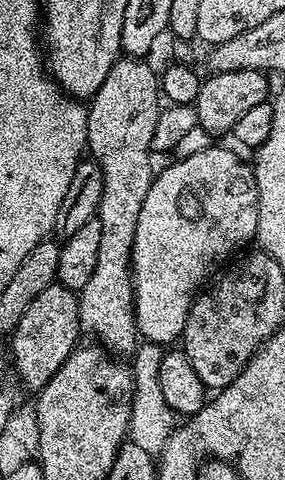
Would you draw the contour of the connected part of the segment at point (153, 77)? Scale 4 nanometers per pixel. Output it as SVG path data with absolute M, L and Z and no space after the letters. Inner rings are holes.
M121 56L110 67L110 75L102 87L87 102L88 110L88 144L87 152L91 160L97 161L102 171L102 203L95 217L102 223L102 240L98 246L98 263L94 266L94 275L86 282L86 287L78 290L80 298L80 328L89 338L95 339L103 348L113 355L131 354L138 344L136 326L135 287L132 276L132 248L138 215L142 203L146 200L154 178L152 171L152 140L156 137L156 128L160 125L160 103L162 104L161 78L157 70L148 66L147 60L139 57Z

